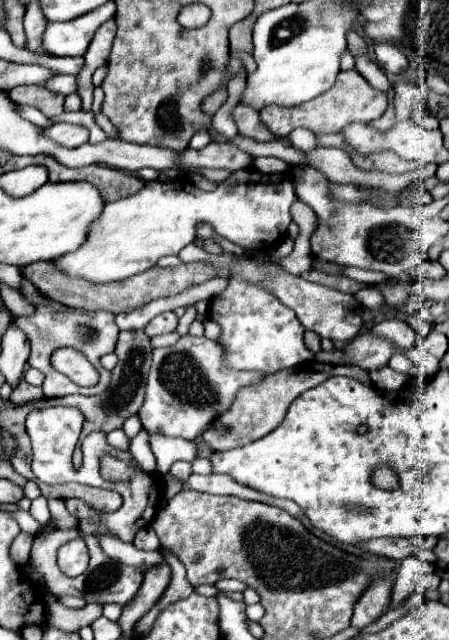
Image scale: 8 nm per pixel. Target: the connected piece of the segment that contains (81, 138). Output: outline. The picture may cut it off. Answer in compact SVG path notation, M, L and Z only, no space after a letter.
M59 122L51 128L47 128L45 132L47 132L47 136L51 136L51 140L55 140L57 144L63 144L67 148L77 148L89 140L89 130L85 126L67 124L67 122Z

